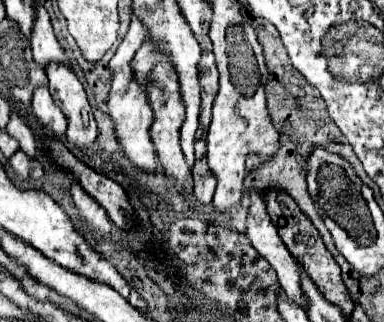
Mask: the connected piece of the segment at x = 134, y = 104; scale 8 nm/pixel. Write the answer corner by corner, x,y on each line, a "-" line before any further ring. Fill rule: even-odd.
132,16
130,30
124,36
122,44
118,46
116,54
112,56
112,60
108,64
110,74
112,74
112,86
110,86
110,94
108,94
108,110
110,110
110,118
114,122
114,136
122,148
122,154
142,172
154,174
156,166
158,166
158,158
156,158
156,150
154,150
154,144
152,144
150,134
148,134
148,128
150,128
154,116
152,116
152,110
148,106
148,98
146,98
144,90
134,82
134,74
130,68
130,60
132,60
134,52
142,46
144,38
146,38
144,26
140,24
138,18

